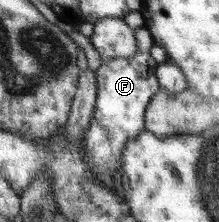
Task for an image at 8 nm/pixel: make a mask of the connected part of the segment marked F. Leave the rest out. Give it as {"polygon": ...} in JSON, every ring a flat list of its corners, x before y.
{"polygon":[[146,27,136,30,139,50,133,58,113,58,102,62,96,70,97,99,93,117,82,139,87,165,95,172,101,185,113,188,114,174,122,164,125,144,145,131,145,112,148,102,160,90,156,70,159,63,153,59,152,46,156,42]]}

